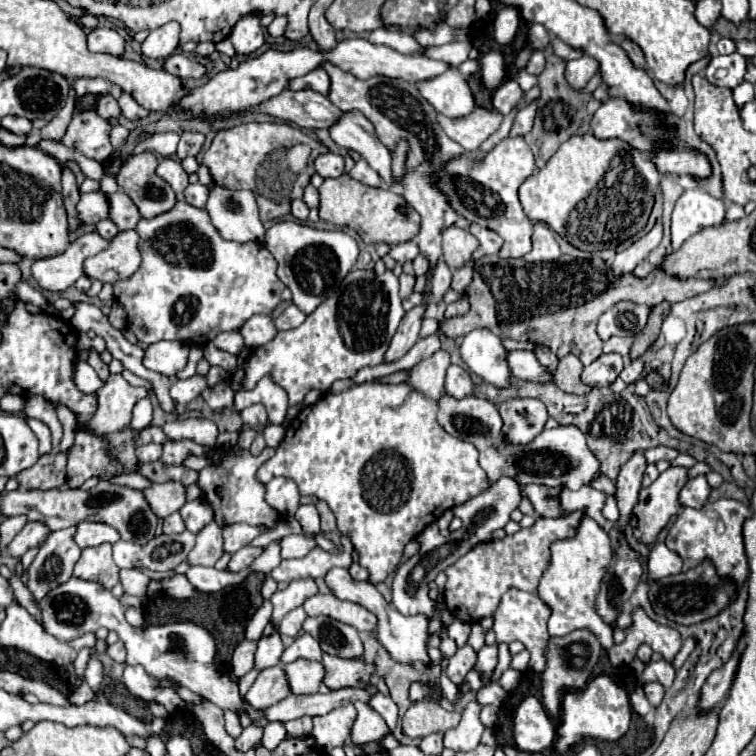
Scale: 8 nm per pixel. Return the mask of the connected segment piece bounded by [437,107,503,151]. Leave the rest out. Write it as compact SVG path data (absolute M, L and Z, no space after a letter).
M475 107L469 117L449 119L445 115L437 115L437 121L453 141L457 141L467 151L475 151L489 135L499 129L503 115L483 107Z

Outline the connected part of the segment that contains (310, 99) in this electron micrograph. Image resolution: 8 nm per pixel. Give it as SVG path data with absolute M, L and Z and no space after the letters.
M283 89L277 97L261 103L255 111L307 129L329 129L343 115L343 111L337 109L329 97L313 93L311 89Z

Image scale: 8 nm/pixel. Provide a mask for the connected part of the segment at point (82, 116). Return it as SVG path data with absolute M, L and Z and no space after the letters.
M81 111L73 117L63 137L63 145L77 147L85 157L95 159L99 163L107 163L111 153L109 129L111 123L99 117L95 111Z

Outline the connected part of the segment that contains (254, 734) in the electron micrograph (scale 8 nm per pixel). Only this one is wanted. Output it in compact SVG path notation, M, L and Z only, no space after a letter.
M249 725L243 729L243 733L236 739L236 748L241 752L253 749L253 745L263 737L263 727L257 725Z

